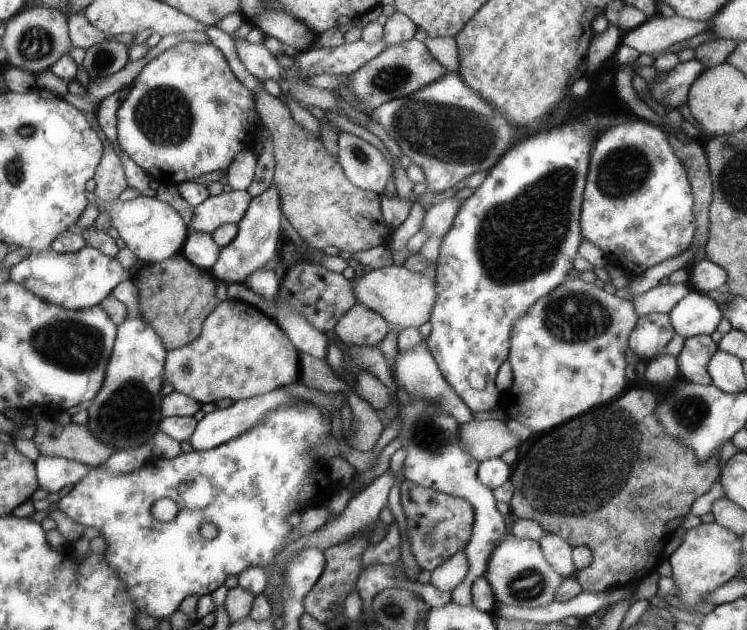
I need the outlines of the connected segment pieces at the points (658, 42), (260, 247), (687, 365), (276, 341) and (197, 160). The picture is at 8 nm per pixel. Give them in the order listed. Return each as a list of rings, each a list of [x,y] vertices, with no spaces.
[[[658,13],[633,30],[623,32],[621,44],[638,50],[641,54],[662,52],[679,42],[708,31],[710,21],[698,21],[680,16],[666,18]]]
[[[274,183],[262,195],[252,199],[244,217],[237,223],[238,230],[234,241],[220,250],[216,264],[210,271],[218,283],[244,284],[247,277],[264,268],[268,262],[275,258],[277,263],[280,261],[278,244],[280,244],[280,228],[282,228],[280,220],[283,214],[280,210],[280,200],[281,194]]]
[[[696,335],[686,339],[677,357],[680,377],[698,385],[712,385],[708,364],[719,349],[710,335]]]
[[[227,299],[224,302],[220,302],[218,306],[212,310],[212,313],[206,318],[206,320],[204,320],[202,332],[200,332],[200,335],[197,338],[194,338],[192,342],[185,346],[170,350],[169,359],[166,362],[165,380],[166,384],[172,385],[174,391],[189,395],[190,398],[196,399],[200,404],[216,404],[222,399],[226,400],[226,398],[233,401],[250,399],[257,395],[267,394],[268,392],[274,391],[276,388],[285,385],[299,383],[301,380],[299,351],[296,350],[296,347],[292,344],[292,341],[284,330],[280,328],[280,325],[269,318],[267,314],[264,314],[262,310],[259,310],[257,307],[255,308],[251,304],[247,304],[246,302]]]
[[[178,42],[146,62],[116,115],[118,144],[122,150],[150,178],[176,186],[217,170],[226,171],[240,150],[252,146],[259,120],[254,96],[234,76],[224,54],[210,42]]]

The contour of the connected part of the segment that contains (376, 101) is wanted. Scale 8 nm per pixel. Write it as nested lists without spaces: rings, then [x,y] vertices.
[[[412,38],[398,46],[386,47],[381,54],[355,71],[350,78],[352,82],[348,84],[348,90],[356,94],[358,102],[362,104],[362,110],[374,111],[390,100],[416,94],[418,90],[430,86],[430,82],[438,82],[448,73],[449,71],[432,56],[422,42]]]

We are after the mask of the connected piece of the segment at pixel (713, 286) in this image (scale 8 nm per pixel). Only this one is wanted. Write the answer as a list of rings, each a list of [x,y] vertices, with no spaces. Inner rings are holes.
[[[704,258],[690,266],[687,281],[692,283],[696,292],[707,295],[708,292],[725,288],[727,273],[718,264]]]

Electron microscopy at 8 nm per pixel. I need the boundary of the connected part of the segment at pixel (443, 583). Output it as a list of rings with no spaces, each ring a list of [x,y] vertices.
[[[460,550],[431,572],[431,584],[442,592],[452,593],[462,583],[469,568],[468,556]]]

